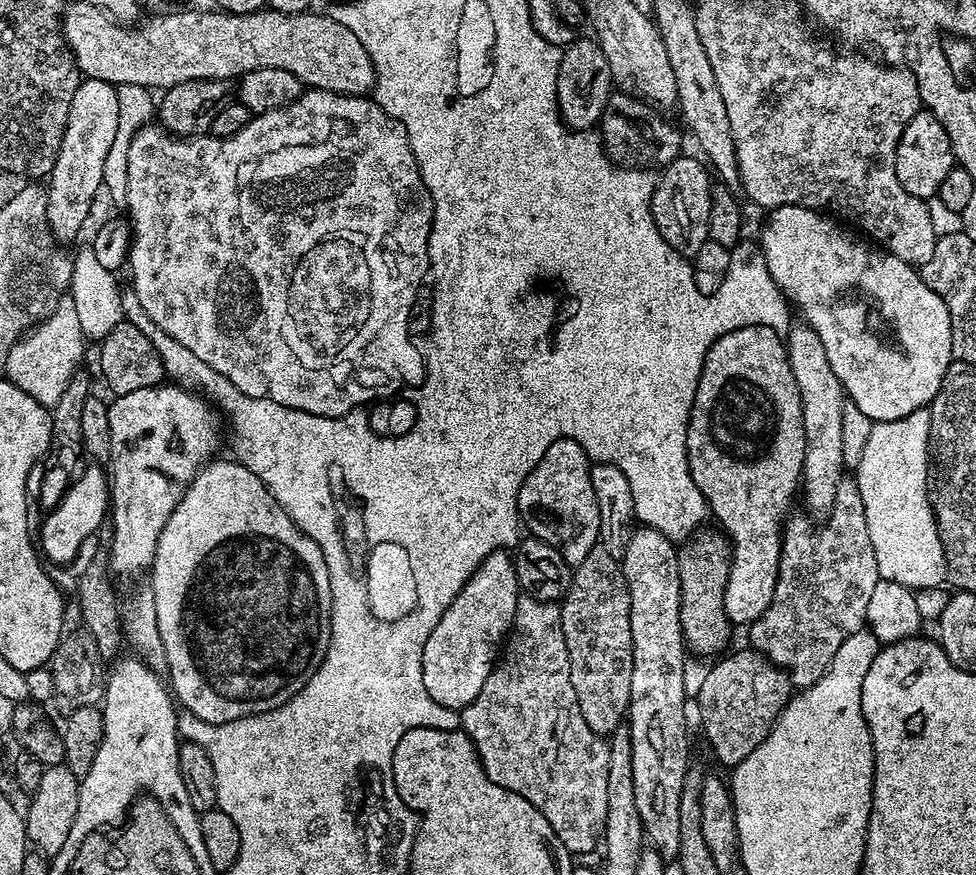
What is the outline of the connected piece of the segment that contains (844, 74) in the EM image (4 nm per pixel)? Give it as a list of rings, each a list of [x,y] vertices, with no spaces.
[[[840,58],[838,68],[840,72],[832,72],[832,78],[838,78],[838,82],[850,90],[838,90],[830,96],[830,100],[818,102],[818,108],[798,108],[792,104],[794,100],[782,100],[778,106],[770,108],[760,106],[756,102],[756,94],[752,100],[750,90],[746,90],[744,96],[721,91],[729,115],[743,195],[748,195],[763,210],[778,206],[802,206],[831,214],[849,225],[857,224],[865,232],[863,235],[873,236],[868,238],[878,242],[884,251],[913,266],[922,265],[930,254],[934,254],[938,238],[930,226],[927,203],[917,196],[911,196],[898,182],[896,173],[896,147],[900,135],[910,118],[914,118],[914,114],[922,108],[916,80],[906,70],[891,72],[888,68],[850,58]]]

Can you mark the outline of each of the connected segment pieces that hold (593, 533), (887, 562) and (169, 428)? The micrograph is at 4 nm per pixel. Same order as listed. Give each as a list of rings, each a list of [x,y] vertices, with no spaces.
[[[572,440],[554,441],[546,454],[542,454],[534,470],[530,470],[517,496],[517,510],[523,527],[528,527],[531,535],[551,548],[555,544],[562,546],[564,552],[568,546],[576,546],[576,542],[580,548],[580,540],[590,540],[595,547],[602,536],[600,515],[589,480],[590,457],[577,448]]]
[[[928,408],[914,410],[914,414],[906,414],[906,418],[897,420],[882,420],[873,423],[870,430],[870,438],[866,441],[865,449],[862,450],[861,458],[856,463],[854,482],[856,482],[856,492],[860,495],[859,511],[864,517],[864,525],[870,538],[870,546],[874,552],[878,574],[881,580],[898,582],[903,588],[915,590],[917,588],[937,587],[943,585],[946,580],[944,570],[944,545],[940,542],[940,534],[936,531],[936,517],[932,515],[930,503],[930,461],[928,459],[928,435],[930,434],[930,411]]]
[[[171,382],[115,397],[108,405],[108,413],[110,540],[115,545],[124,532],[139,540],[144,547],[142,562],[137,562],[134,568],[136,572],[144,572],[151,567],[157,540],[180,501],[169,478],[196,476],[215,457],[222,420],[209,401]]]

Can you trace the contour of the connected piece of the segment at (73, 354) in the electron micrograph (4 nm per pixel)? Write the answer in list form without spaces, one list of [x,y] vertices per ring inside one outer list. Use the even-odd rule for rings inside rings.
[[[64,298],[43,326],[9,352],[3,375],[20,390],[26,390],[46,409],[54,409],[67,394],[69,384],[81,367],[86,337],[80,325],[81,309],[71,298]],[[29,339],[29,340],[28,340]],[[28,340],[28,341],[27,341]],[[80,364],[80,365],[79,365]]]

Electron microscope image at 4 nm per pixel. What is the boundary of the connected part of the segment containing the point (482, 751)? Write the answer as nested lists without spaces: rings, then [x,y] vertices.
[[[524,594],[517,599],[516,609],[512,618],[511,629],[503,641],[502,651],[498,659],[493,663],[492,670],[482,690],[469,705],[462,709],[462,731],[472,740],[476,748],[476,757],[480,760],[481,767],[485,774],[498,786],[526,798],[530,806],[534,806],[550,822],[554,834],[566,846],[566,850],[573,854],[579,852],[592,852],[601,843],[604,835],[604,823],[607,816],[607,766],[609,745],[601,733],[595,732],[582,718],[582,710],[578,706],[578,698],[574,694],[574,682],[570,682],[570,654],[566,650],[566,634],[562,634],[562,618],[560,617],[560,604],[551,600],[540,600],[531,594]]]

